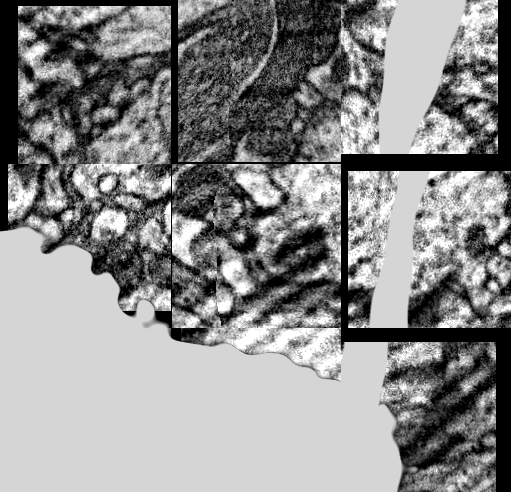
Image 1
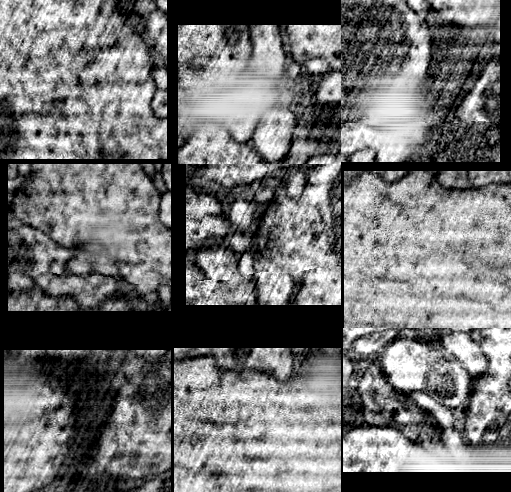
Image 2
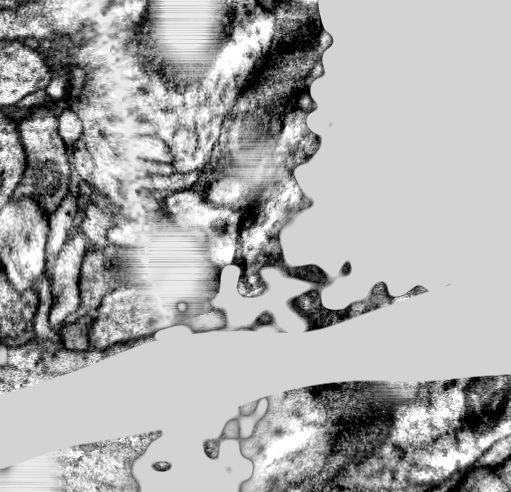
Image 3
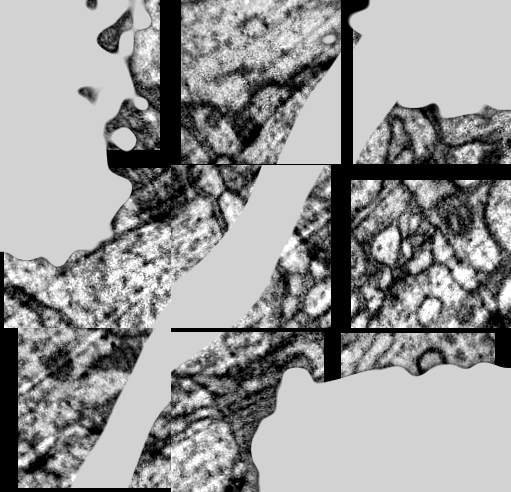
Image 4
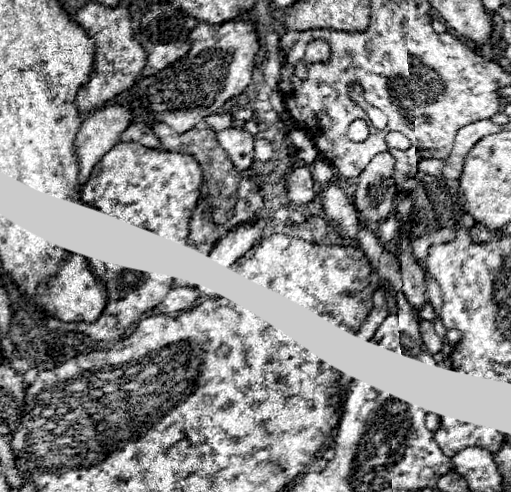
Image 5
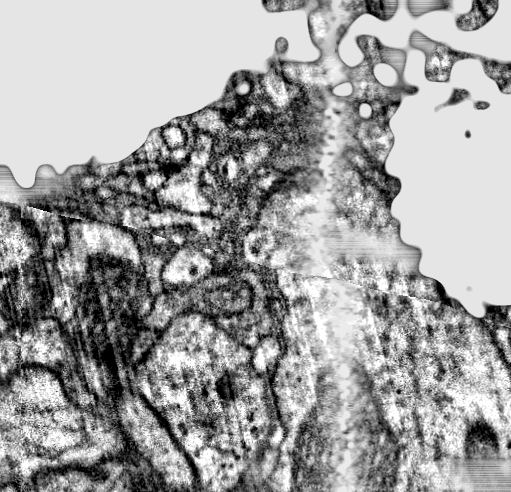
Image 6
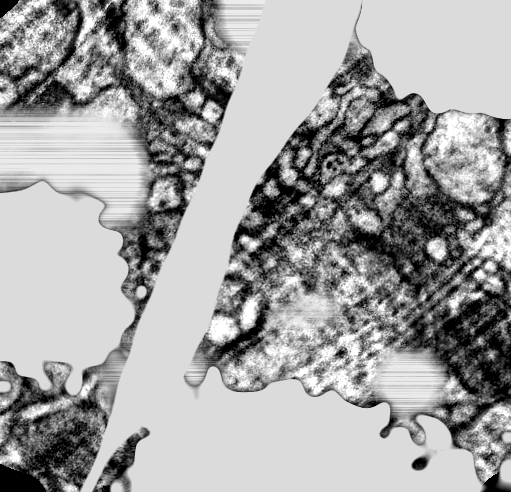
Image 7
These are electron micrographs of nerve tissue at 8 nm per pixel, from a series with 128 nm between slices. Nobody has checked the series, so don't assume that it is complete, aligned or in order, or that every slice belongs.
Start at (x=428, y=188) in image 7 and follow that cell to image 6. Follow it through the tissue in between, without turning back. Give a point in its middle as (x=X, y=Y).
(x=282, y=94)

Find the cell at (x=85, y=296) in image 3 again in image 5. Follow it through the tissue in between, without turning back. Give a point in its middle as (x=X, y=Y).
(x=220, y=182)

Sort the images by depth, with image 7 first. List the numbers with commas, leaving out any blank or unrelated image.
7, 6, 5, 4, 3, 2, 1

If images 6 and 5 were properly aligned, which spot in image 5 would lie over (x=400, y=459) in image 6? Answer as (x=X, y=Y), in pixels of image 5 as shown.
(x=85, y=477)

